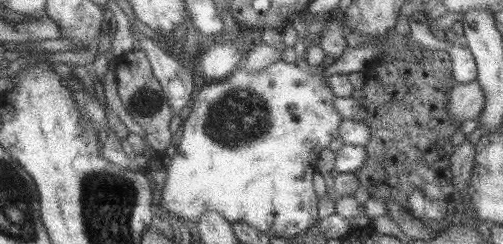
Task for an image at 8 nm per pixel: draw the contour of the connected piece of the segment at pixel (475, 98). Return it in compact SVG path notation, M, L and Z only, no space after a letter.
M478 81L456 83L448 94L449 114L454 119L474 120L484 111L486 95Z

